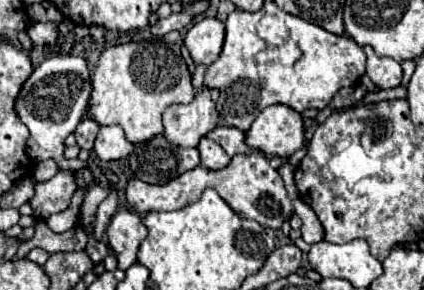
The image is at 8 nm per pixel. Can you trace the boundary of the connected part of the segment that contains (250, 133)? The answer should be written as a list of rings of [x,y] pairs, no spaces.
[[[271,105],[245,131],[245,143],[271,157],[291,157],[305,145],[303,119],[285,105]]]

